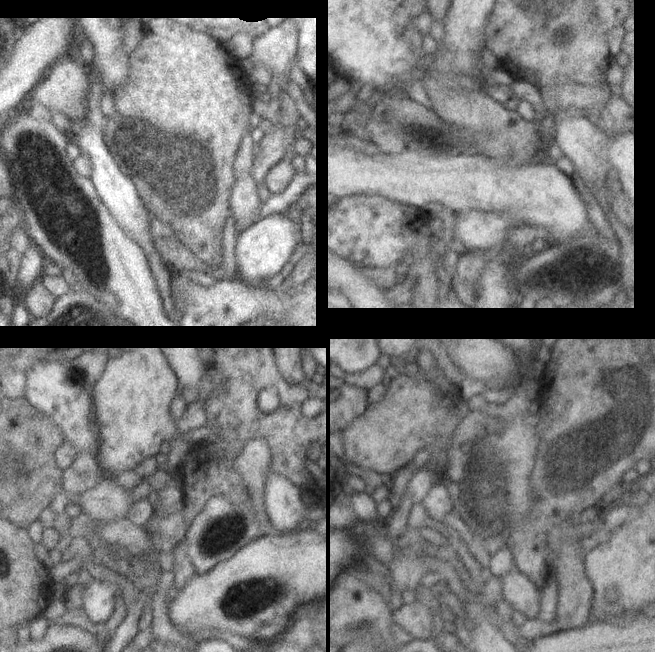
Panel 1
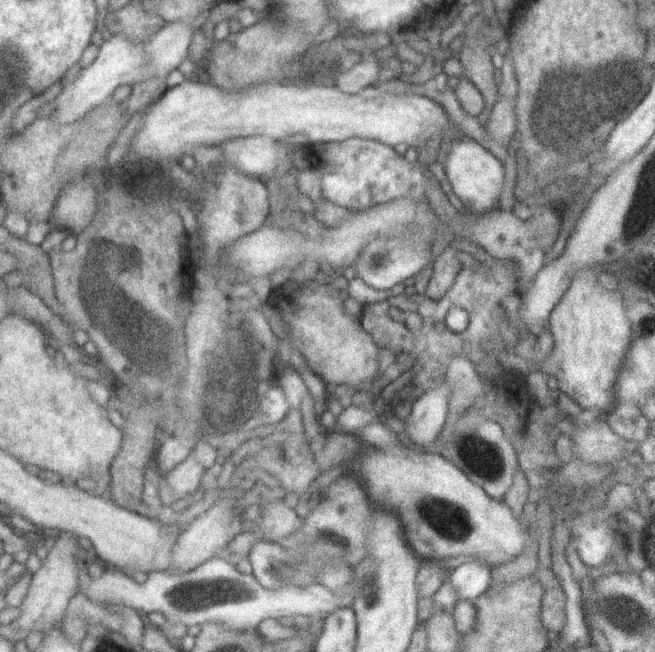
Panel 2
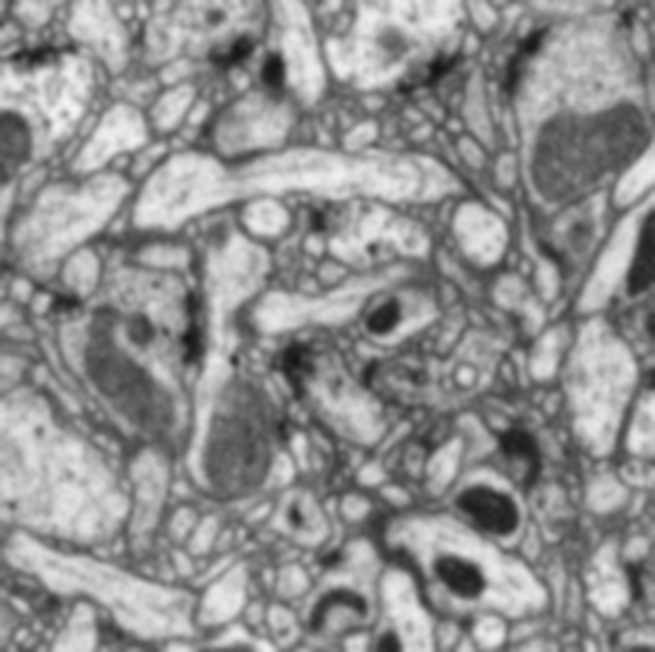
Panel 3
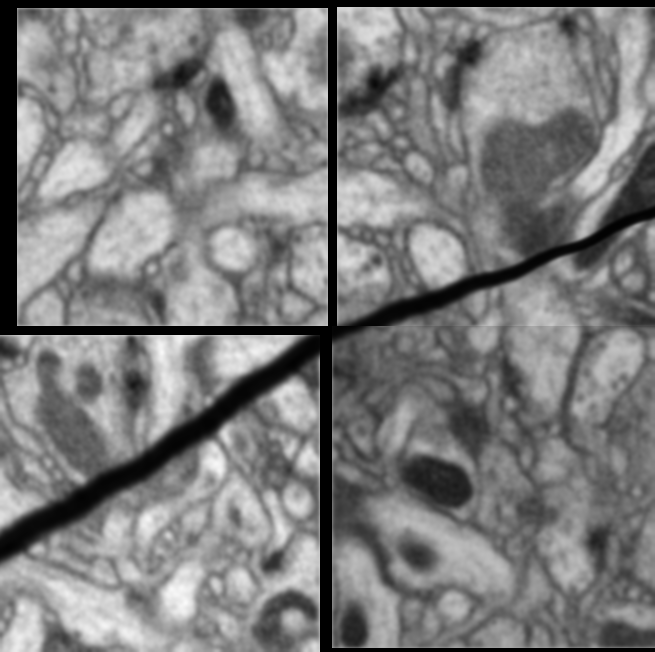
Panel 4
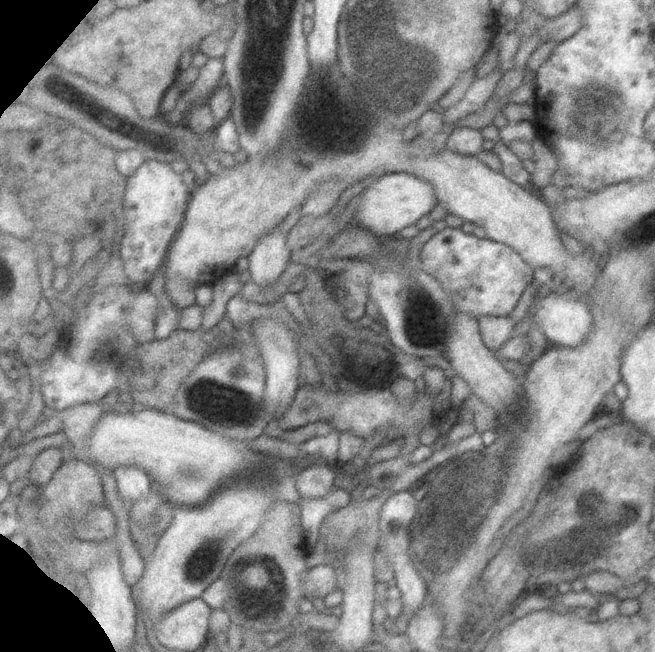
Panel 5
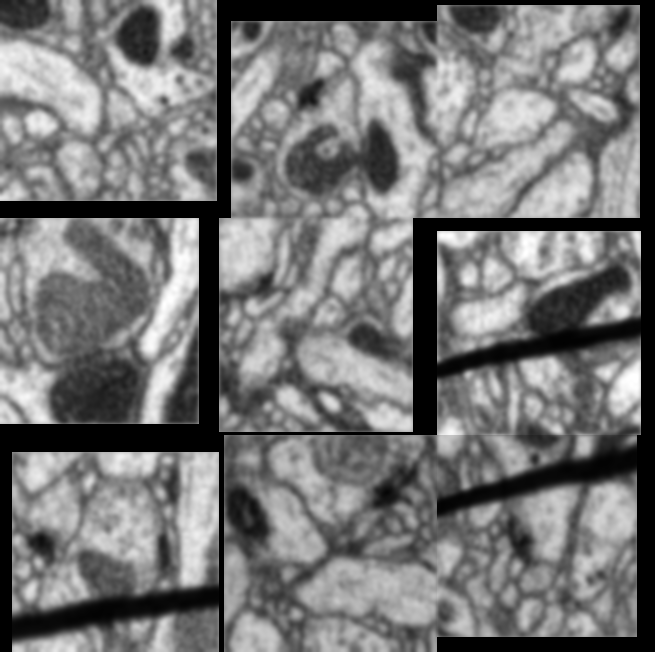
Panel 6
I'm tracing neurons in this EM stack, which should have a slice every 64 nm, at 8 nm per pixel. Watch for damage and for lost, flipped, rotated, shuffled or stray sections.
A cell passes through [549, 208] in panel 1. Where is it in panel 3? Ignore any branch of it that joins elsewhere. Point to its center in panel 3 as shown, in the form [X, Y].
[185, 185]

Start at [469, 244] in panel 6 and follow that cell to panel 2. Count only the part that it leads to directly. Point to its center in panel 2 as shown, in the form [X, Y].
[255, 157]

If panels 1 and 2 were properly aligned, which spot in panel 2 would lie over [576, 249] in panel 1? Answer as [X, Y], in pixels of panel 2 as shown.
[151, 160]

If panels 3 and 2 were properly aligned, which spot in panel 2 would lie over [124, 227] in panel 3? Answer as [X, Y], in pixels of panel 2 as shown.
[122, 160]

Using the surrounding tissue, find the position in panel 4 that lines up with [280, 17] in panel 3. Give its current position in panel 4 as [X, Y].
[221, 39]

